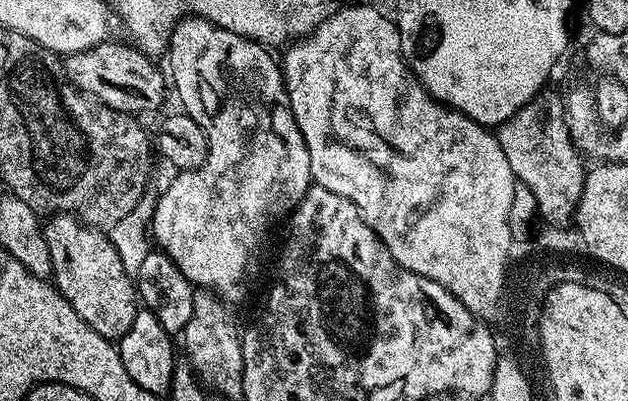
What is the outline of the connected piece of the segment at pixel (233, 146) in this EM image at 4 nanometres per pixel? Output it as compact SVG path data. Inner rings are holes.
M185 17L184 20L178 22L172 29L172 38L168 41L166 50L171 84L172 81L176 84L176 93L180 96L181 103L184 104L181 105L183 112L187 113L190 119L194 119L194 123L198 123L198 127L204 129L204 134L208 140L208 154L200 168L177 172L176 178L165 187L164 194L155 198L156 210L152 213L150 233L155 244L156 241L160 244L157 246L179 267L182 275L186 275L186 279L191 281L193 286L210 289L213 293L217 293L223 301L229 303L243 299L244 292L248 289L248 276L260 265L260 248L263 247L264 240L267 239L268 232L271 231L276 217L282 216L283 213L284 216L291 214L292 210L300 204L300 200L304 198L304 193L309 185L313 184L312 172L310 171L310 151L302 139L302 131L298 127L296 117L288 102L288 92L284 86L281 66L278 64L277 58L275 61L268 53L271 52L259 41L254 41L252 38L242 35L234 35L234 31L226 31L201 17Z

